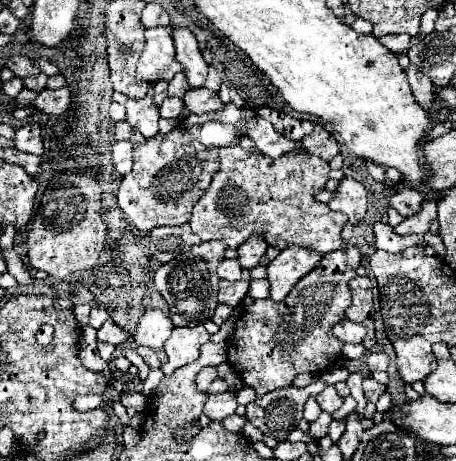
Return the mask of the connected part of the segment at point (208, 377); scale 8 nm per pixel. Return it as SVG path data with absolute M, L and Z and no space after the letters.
M205 367L197 373L197 379L195 379L195 385L197 385L197 391L201 393L207 393L207 387L217 379L217 373L213 367Z

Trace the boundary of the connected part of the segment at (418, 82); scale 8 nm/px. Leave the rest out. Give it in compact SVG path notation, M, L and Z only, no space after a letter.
M409 67L407 69L407 77L409 77L409 83L411 83L411 91L417 99L417 103L423 107L423 109L429 109L435 101L435 93L433 93L433 83L429 83L429 79L425 79L425 75L417 75L415 73L415 67Z

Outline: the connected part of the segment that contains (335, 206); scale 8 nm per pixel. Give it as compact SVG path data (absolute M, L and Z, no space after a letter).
M343 179L337 195L327 203L331 211L341 211L349 217L351 225L357 225L367 213L367 191L355 179Z

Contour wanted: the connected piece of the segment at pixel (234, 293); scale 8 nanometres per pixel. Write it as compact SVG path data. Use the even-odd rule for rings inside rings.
M219 281L219 293L217 293L217 301L219 303L225 303L229 307L235 307L237 303L241 303L247 295L247 289L249 289L249 283L247 281L235 281L235 283L229 283L229 281Z

